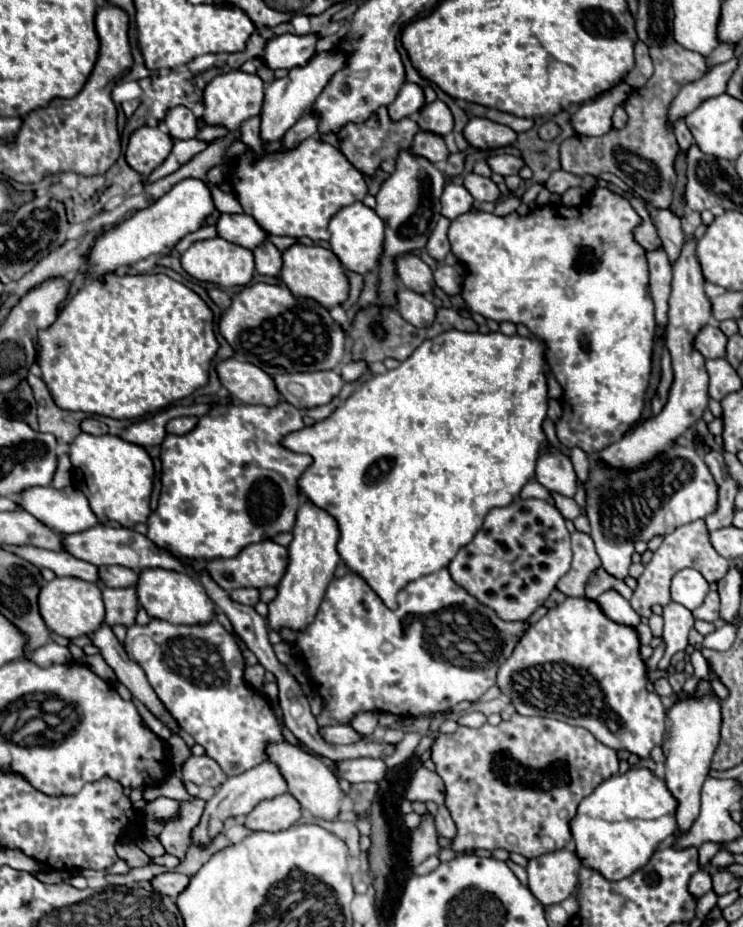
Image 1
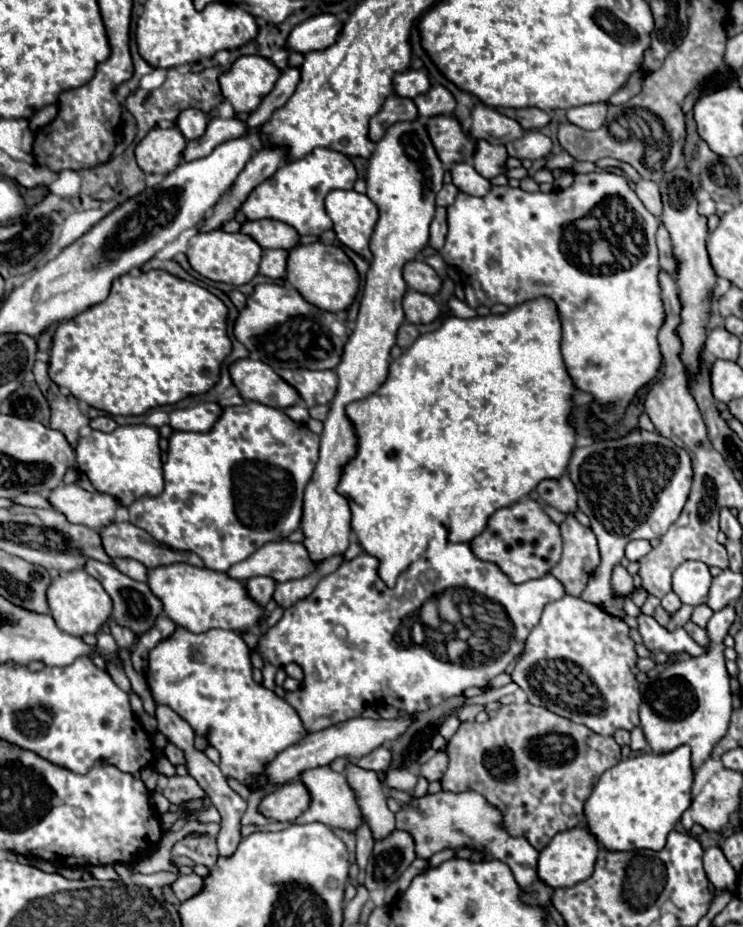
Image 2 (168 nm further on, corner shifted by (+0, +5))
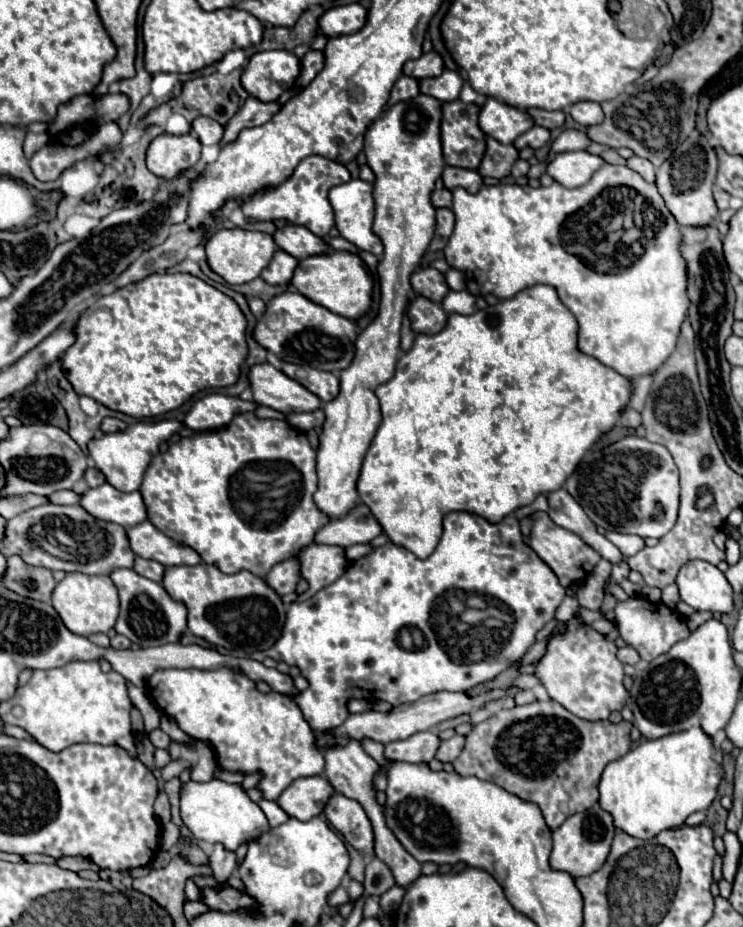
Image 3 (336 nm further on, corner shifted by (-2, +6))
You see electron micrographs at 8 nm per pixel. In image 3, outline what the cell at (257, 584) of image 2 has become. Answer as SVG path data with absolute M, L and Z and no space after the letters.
M288 558L282 564L276 564L268 576L264 578L280 596L290 594L296 590L296 584L300 582L300 562L298 558Z

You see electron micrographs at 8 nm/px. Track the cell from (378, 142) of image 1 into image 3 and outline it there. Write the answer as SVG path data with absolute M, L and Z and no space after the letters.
M400 76L392 88L392 96L390 96L388 104L396 104L398 100L408 100L408 98L414 98L418 94L420 94L418 80L412 76Z

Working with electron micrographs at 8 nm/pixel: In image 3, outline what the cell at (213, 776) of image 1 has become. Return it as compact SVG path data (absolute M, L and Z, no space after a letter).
M160 728L152 730L152 732L148 734L148 738L150 738L150 742L152 742L156 748L168 748L168 744L172 742L172 740L170 740L170 736L168 736L168 734L164 734Z

